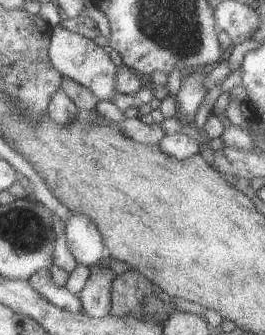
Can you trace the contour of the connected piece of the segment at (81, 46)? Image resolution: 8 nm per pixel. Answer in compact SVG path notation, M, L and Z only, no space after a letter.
M60 24L53 28L50 58L65 79L74 79L77 83L88 87L98 97L99 101L112 102L114 95L120 93L116 89L116 75L120 73L118 65L112 60L110 53L106 53L103 47L96 45L91 38L72 33Z

